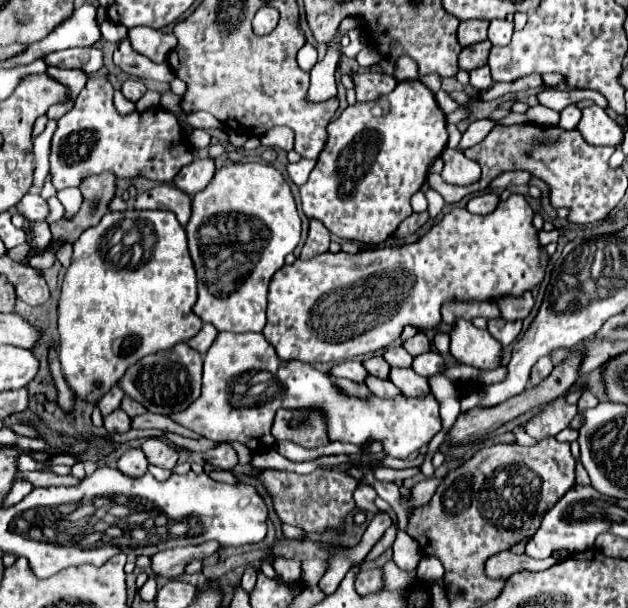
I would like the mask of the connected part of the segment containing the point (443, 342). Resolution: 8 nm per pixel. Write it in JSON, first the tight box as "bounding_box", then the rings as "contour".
{"bounding_box":[433,331,450,354],"contour":[[[438,331],[433,339],[433,345],[441,354],[449,353],[450,337],[448,334]]]}

